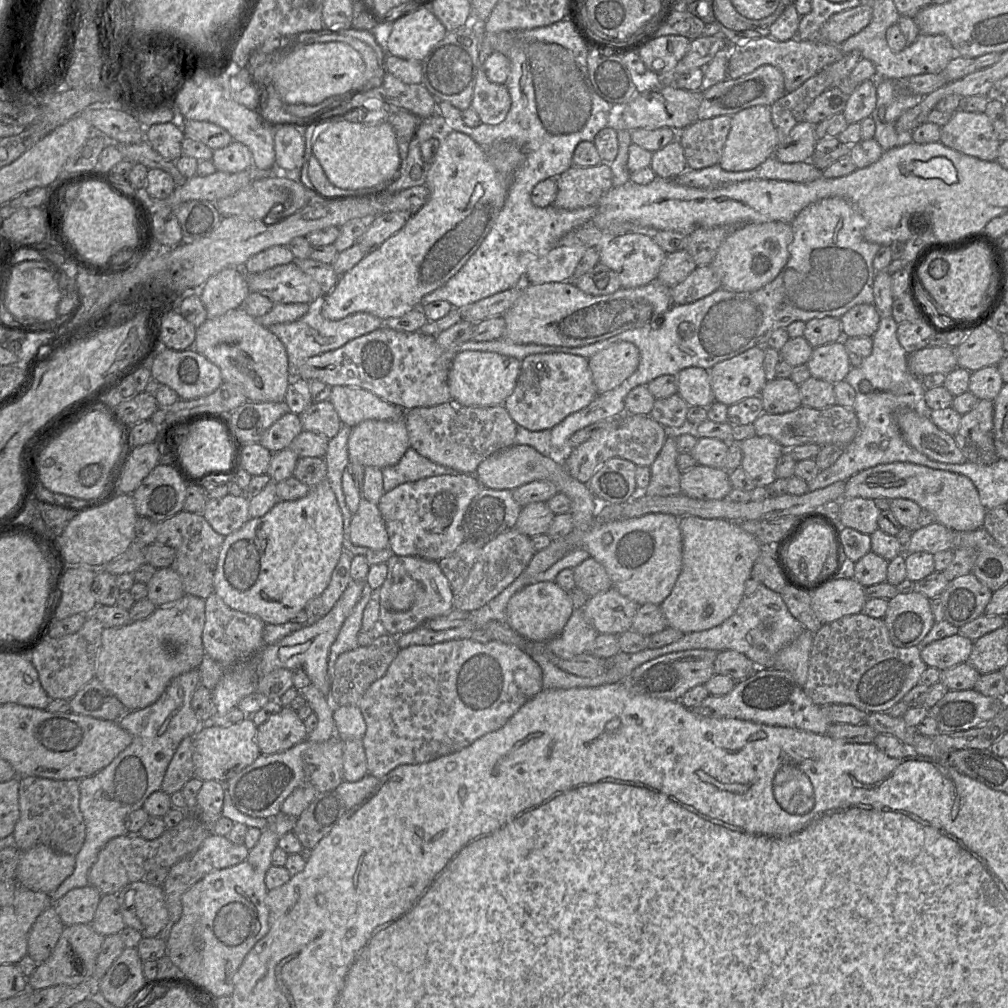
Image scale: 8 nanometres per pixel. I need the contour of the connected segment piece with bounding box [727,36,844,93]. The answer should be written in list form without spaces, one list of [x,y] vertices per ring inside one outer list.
[[[769,36],[752,39],[737,46],[728,44],[727,78],[737,79],[762,65],[772,65],[782,72],[786,93],[790,93],[828,65],[839,61],[843,54],[837,44],[827,42],[802,41],[796,37],[787,41],[777,41]]]

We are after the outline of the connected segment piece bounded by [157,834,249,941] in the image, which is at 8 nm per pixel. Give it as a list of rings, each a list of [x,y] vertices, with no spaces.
[[[210,834],[195,852],[173,865],[169,869],[167,878],[162,885],[169,920],[157,937],[167,941],[173,925],[180,919],[182,913],[181,897],[190,887],[213,871],[241,863],[248,857],[248,854],[249,850],[244,844],[236,845],[226,836]]]

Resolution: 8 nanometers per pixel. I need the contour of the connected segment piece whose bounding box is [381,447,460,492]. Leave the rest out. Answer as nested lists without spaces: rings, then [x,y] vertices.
[[[411,447],[406,450],[395,465],[387,466],[381,470],[384,492],[388,492],[400,484],[427,477],[460,474],[447,466],[435,463],[420,455]]]

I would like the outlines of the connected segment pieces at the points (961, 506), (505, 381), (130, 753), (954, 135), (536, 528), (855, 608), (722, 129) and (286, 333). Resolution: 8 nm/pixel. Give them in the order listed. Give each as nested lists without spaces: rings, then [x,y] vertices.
[[[893,462],[860,471],[845,481],[843,498],[904,498],[929,511],[936,522],[954,531],[973,531],[983,527],[986,509],[977,488],[966,476],[926,466]]]
[[[457,351],[448,375],[452,400],[468,407],[503,405],[513,392],[521,368],[521,360],[495,352]]]
[[[190,670],[174,678],[155,703],[140,710],[127,711],[117,720],[120,727],[132,735],[132,743],[108,766],[79,781],[79,808],[86,827],[85,840],[75,855],[73,873],[50,894],[52,902],[74,888],[89,884],[88,872],[101,849],[111,839],[127,835],[126,817],[142,808],[152,793],[161,790],[166,770],[180,742],[194,736],[201,726],[208,724],[196,716],[191,706],[193,694],[200,685],[199,670]]]
[[[957,110],[941,127],[940,142],[945,146],[984,161],[996,161],[1002,142],[985,113]]]
[[[535,502],[522,508],[514,529],[533,538],[546,534],[555,514],[545,502]]]
[[[854,578],[833,580],[809,593],[812,609],[823,625],[844,616],[862,613],[868,600],[865,588]]]
[[[731,116],[698,120],[677,133],[688,169],[699,170],[719,164],[731,127]]]
[[[320,301],[311,304],[310,310],[299,320],[291,323],[278,323],[268,327],[283,343],[290,363],[292,379],[296,378],[296,369],[308,358],[336,350],[349,341],[368,334],[383,326],[383,321],[372,314],[358,312],[341,320],[329,320],[323,317],[320,311]]]

